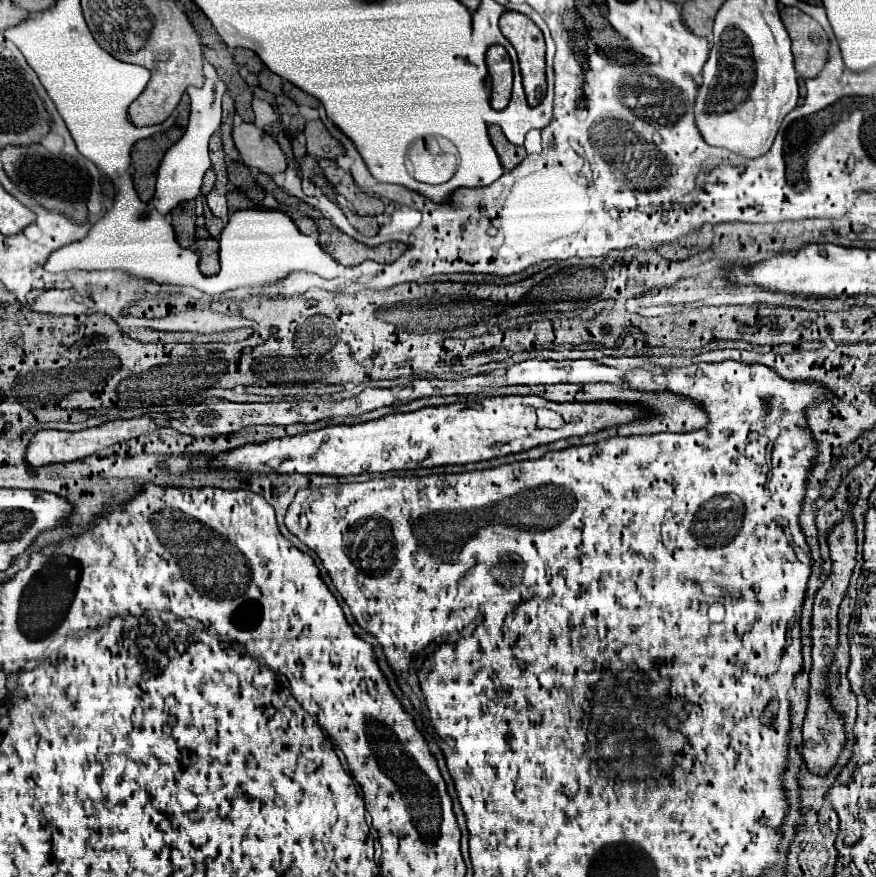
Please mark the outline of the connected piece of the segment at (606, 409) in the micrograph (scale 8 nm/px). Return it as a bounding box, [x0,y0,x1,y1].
[162,396,652,476]

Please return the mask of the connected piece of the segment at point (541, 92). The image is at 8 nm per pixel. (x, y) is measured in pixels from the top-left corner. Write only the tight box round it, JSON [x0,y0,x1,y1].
[500,10,546,106]

